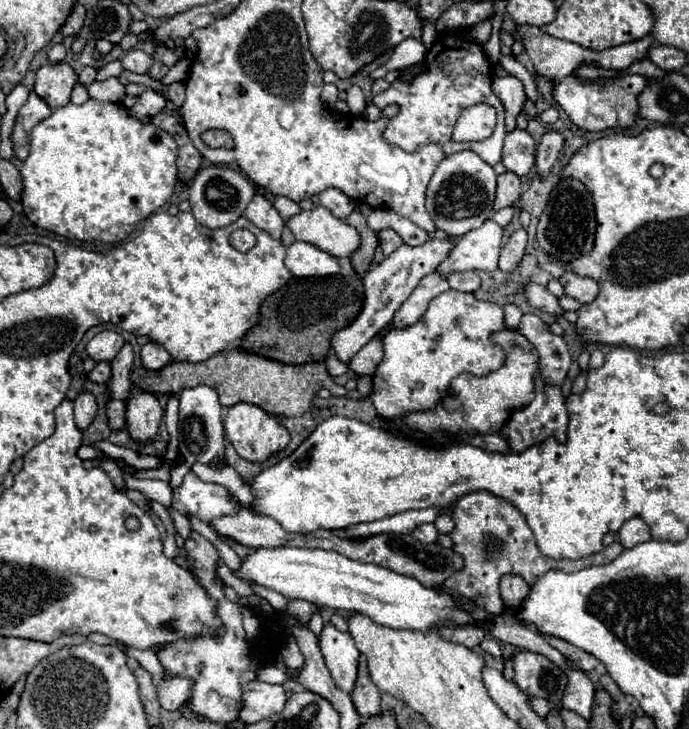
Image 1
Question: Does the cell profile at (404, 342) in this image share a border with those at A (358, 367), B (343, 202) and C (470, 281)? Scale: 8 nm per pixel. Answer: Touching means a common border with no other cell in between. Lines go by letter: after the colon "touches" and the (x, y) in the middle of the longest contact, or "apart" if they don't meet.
A: touches (382, 356)
B: apart
C: touches (460, 290)

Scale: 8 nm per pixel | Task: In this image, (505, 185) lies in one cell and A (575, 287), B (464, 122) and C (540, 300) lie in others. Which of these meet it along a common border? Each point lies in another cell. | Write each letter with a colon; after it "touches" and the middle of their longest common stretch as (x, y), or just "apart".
A: apart
B: apart
C: apart

